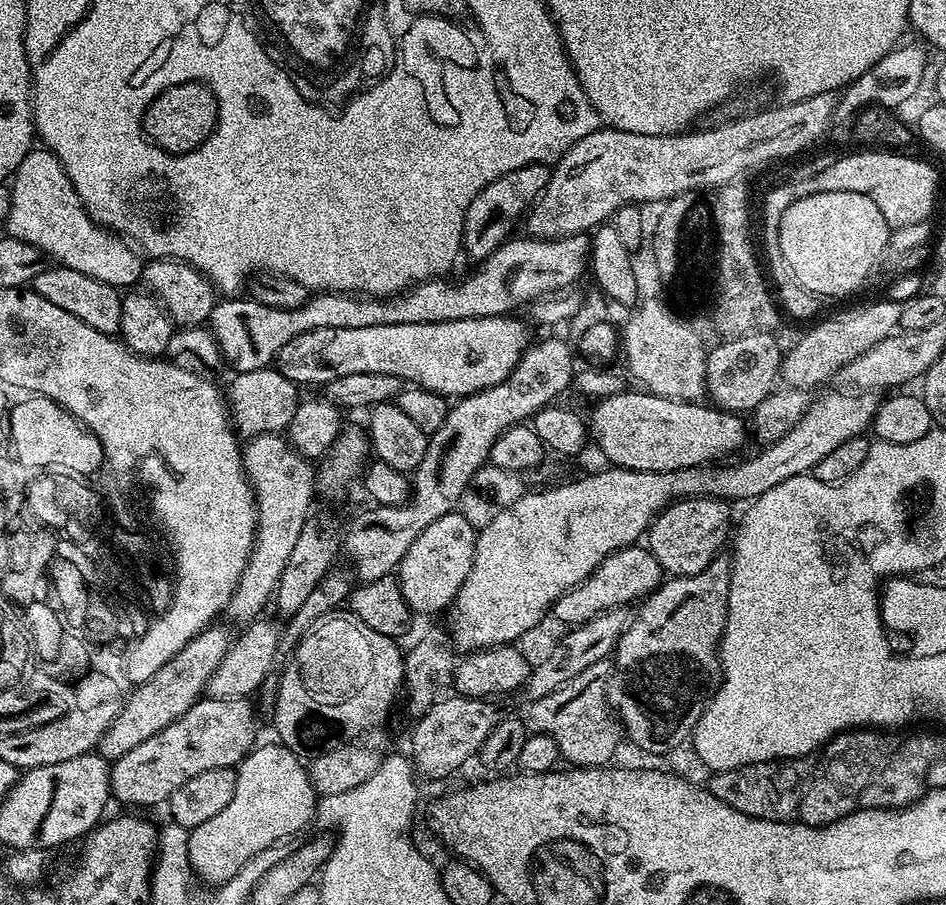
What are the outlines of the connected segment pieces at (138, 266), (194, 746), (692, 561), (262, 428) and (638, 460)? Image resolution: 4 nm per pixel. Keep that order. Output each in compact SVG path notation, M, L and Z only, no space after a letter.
M40 146L33 147L26 154L22 165L24 181L20 184L20 208L13 208L10 204L6 208L7 235L34 246L57 265L76 270L78 274L104 282L117 290L131 289L135 285L132 283L141 279L144 270L145 261L141 253L117 233L95 224L86 209L67 209L60 204L58 184L51 177L51 157L49 151L40 156Z
M201 698L197 700L182 718L170 722L166 730L158 730L152 738L138 742L132 750L126 750L116 760L111 761L108 773L108 786L113 797L116 796L124 804L160 804L163 805L190 778L198 774L206 774L206 770L215 768L235 769L240 761L256 747L256 712L248 705L247 699L243 700L213 700Z
M715 496L677 498L662 509L648 527L646 546L669 577L702 574L702 570L706 570L706 566L710 566L729 543L734 528L732 508L729 501L717 500Z
M275 366L236 372L233 377L226 387L226 403L235 431L244 438L283 433L290 418L294 418L298 403L298 386L295 382L284 377Z
M623 390L613 396L605 396L595 401L596 409L590 416L590 436L600 447L609 465L639 472L678 472L687 468L711 465L719 456L736 452L744 444L750 432L744 429L743 415L726 412L723 408L709 406L704 402L671 400L643 390Z

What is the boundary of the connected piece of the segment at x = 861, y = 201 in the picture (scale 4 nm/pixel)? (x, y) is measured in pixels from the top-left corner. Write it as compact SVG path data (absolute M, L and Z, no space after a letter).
M830 190L822 194L810 194L806 198L798 198L786 211L782 212L780 242L785 266L793 271L793 278L799 287L827 298L844 296L852 292L880 263L884 247L888 241L890 225L870 202L866 194L854 194L850 190Z

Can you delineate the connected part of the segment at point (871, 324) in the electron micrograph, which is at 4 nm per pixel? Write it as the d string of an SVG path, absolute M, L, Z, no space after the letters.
M882 298L880 302L856 306L841 312L840 316L830 318L808 331L781 361L781 379L787 387L804 391L824 383L834 374L839 375L844 367L876 346L878 342L892 335L900 325L903 305L890 303Z

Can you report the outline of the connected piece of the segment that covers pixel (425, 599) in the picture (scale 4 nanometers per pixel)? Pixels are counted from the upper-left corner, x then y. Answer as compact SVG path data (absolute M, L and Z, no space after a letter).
M453 510L438 518L438 522L430 522L430 526L426 526L426 530L414 538L398 569L402 598L406 598L413 613L432 616L451 605L462 582L466 582L466 574L470 574L477 535L477 529L472 528L463 514Z

